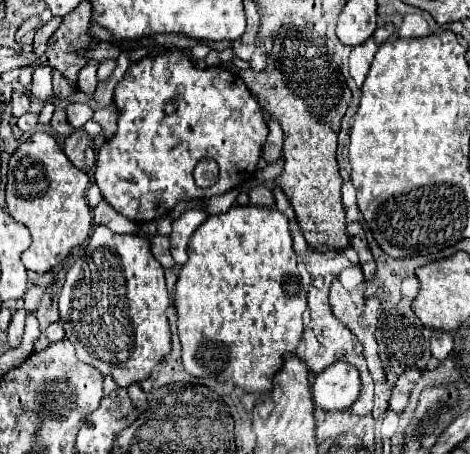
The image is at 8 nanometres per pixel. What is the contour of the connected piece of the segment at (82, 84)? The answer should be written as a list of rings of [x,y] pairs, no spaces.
[[[87,59],[87,65],[83,65],[83,69],[79,71],[79,79],[77,79],[77,87],[81,91],[97,89],[97,69],[99,69],[99,61]]]

